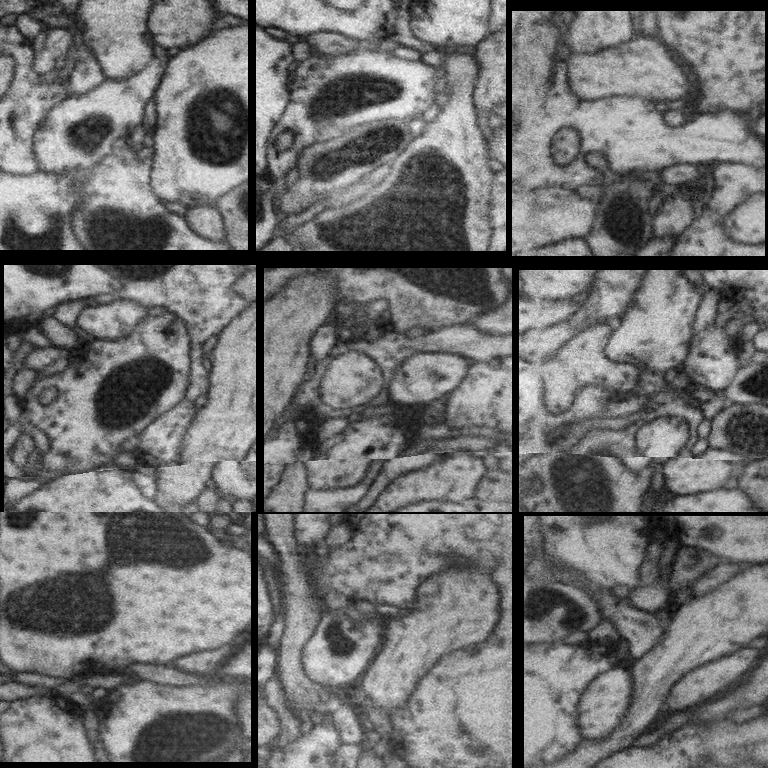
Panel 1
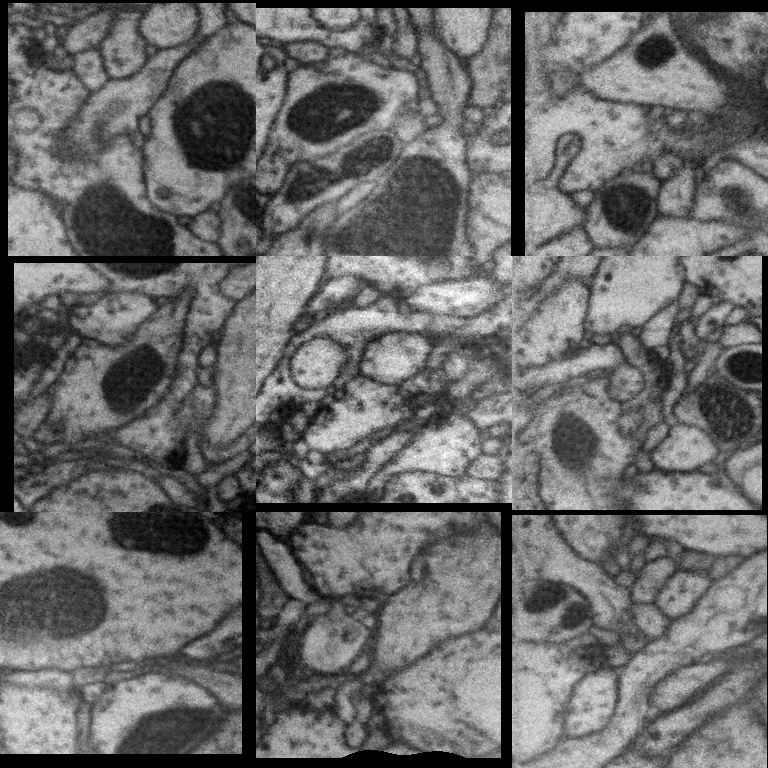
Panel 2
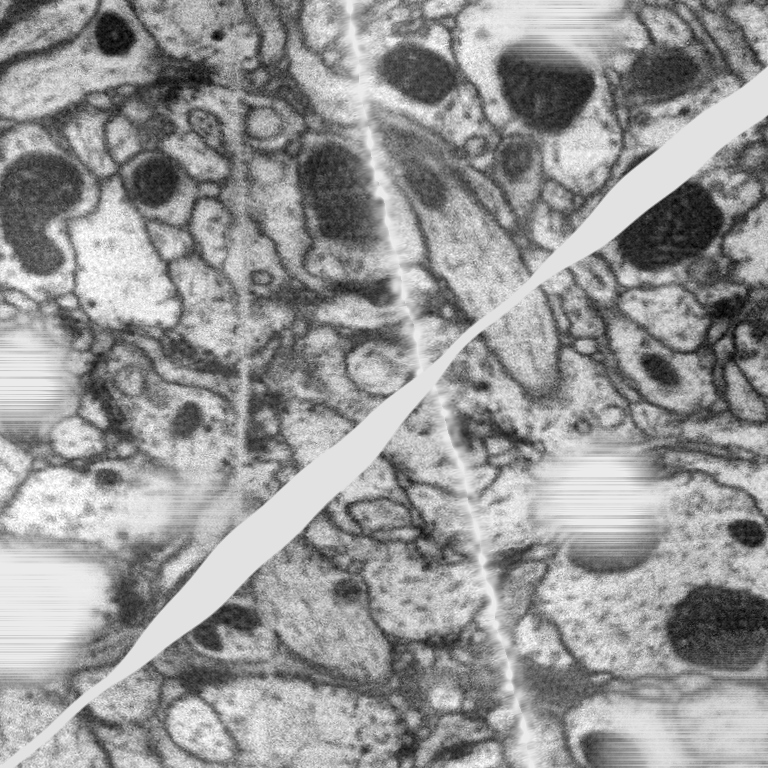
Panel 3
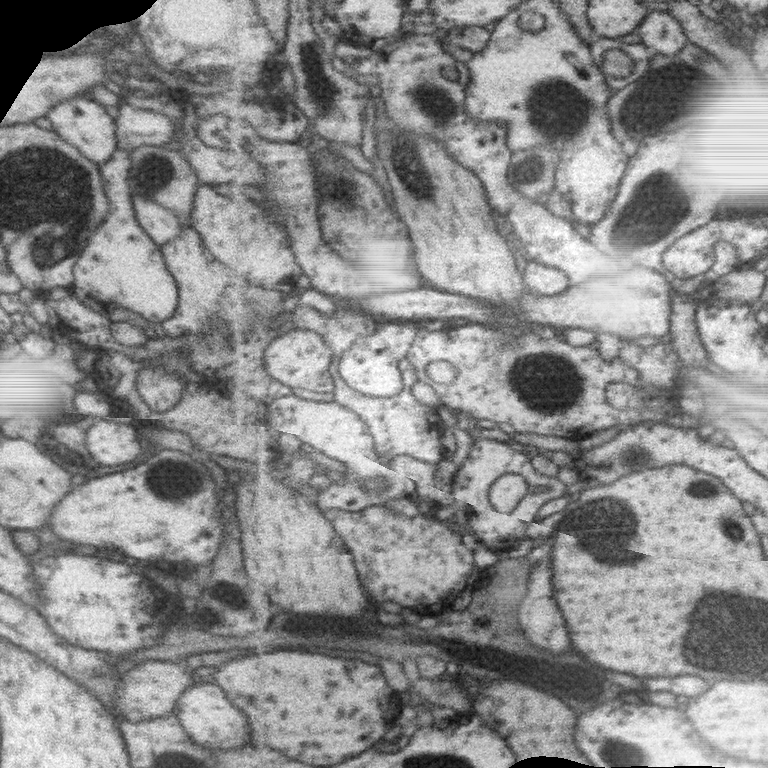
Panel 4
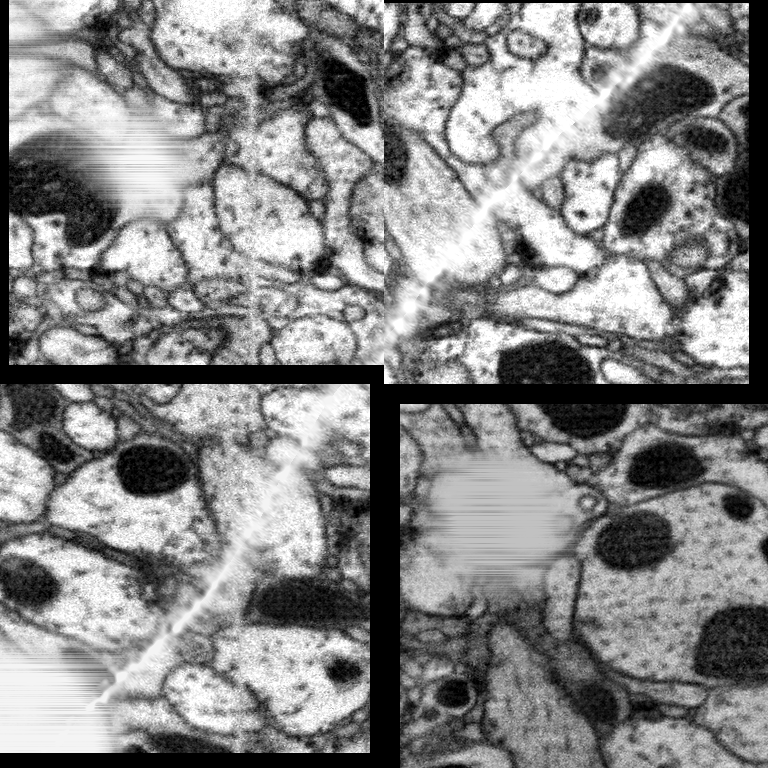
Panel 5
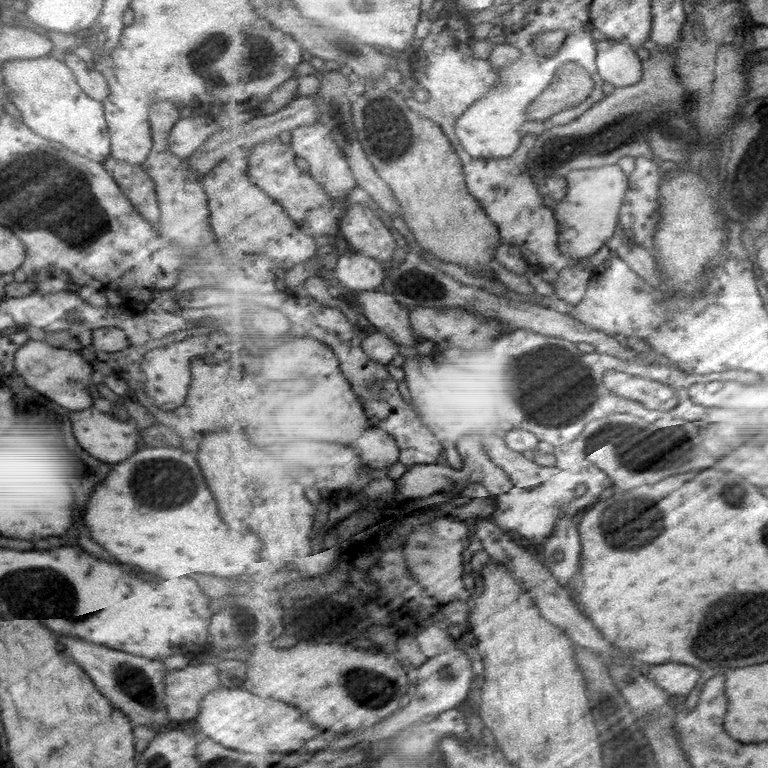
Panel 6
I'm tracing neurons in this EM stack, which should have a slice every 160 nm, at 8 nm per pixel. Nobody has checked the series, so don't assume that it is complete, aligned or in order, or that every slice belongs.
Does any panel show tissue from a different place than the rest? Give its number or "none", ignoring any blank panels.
none

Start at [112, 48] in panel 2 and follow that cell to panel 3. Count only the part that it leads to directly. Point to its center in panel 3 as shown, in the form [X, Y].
[629, 33]

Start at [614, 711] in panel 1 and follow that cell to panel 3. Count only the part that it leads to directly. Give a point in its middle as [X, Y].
[194, 726]

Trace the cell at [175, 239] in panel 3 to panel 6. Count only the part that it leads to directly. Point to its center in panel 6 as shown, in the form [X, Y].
[132, 179]

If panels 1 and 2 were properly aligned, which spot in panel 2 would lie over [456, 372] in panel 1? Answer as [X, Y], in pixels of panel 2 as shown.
[436, 351]

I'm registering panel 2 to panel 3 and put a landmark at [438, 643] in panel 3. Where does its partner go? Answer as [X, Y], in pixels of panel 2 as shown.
[341, 600]

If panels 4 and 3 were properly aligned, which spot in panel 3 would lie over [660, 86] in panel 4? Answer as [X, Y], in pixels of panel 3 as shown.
[657, 65]

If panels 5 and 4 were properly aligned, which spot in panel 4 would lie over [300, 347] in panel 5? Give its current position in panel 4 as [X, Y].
[285, 357]

